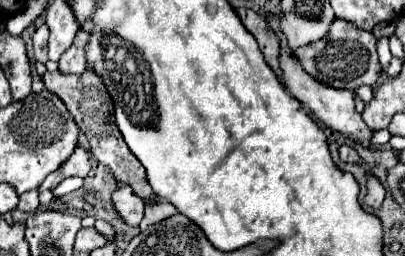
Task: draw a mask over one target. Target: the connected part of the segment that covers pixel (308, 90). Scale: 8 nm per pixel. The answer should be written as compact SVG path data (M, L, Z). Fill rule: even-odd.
M288 49L280 51L280 69L282 69L282 81L284 81L286 89L290 91L290 95L294 95L312 113L312 117L316 117L322 125L330 127L332 131L338 131L342 135L348 135L348 137L354 137L354 139L362 139L362 141L368 141L372 137L372 131L364 125L360 113L354 109L354 95L352 95L352 91L348 91L348 89L334 89L334 87L328 87L328 85L312 79L304 71L300 61L290 55Z

